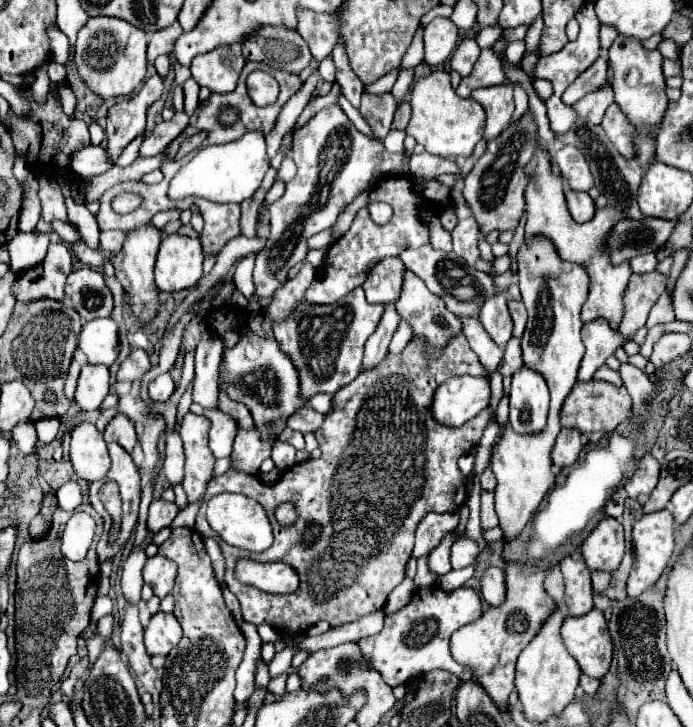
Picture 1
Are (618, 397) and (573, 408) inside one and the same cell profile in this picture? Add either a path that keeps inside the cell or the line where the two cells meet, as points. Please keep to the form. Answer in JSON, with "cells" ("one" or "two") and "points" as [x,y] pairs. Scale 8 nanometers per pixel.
{"cells":"one","points":[[596,401]]}

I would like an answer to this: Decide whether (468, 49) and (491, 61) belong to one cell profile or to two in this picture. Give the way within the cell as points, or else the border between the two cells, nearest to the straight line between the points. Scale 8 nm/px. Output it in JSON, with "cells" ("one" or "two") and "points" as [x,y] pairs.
{"cells":"two","points":[[463,78],[467,77],[468,75],[470,75],[470,73],[472,73],[474,65],[476,64],[478,57],[480,56],[481,48]]}

